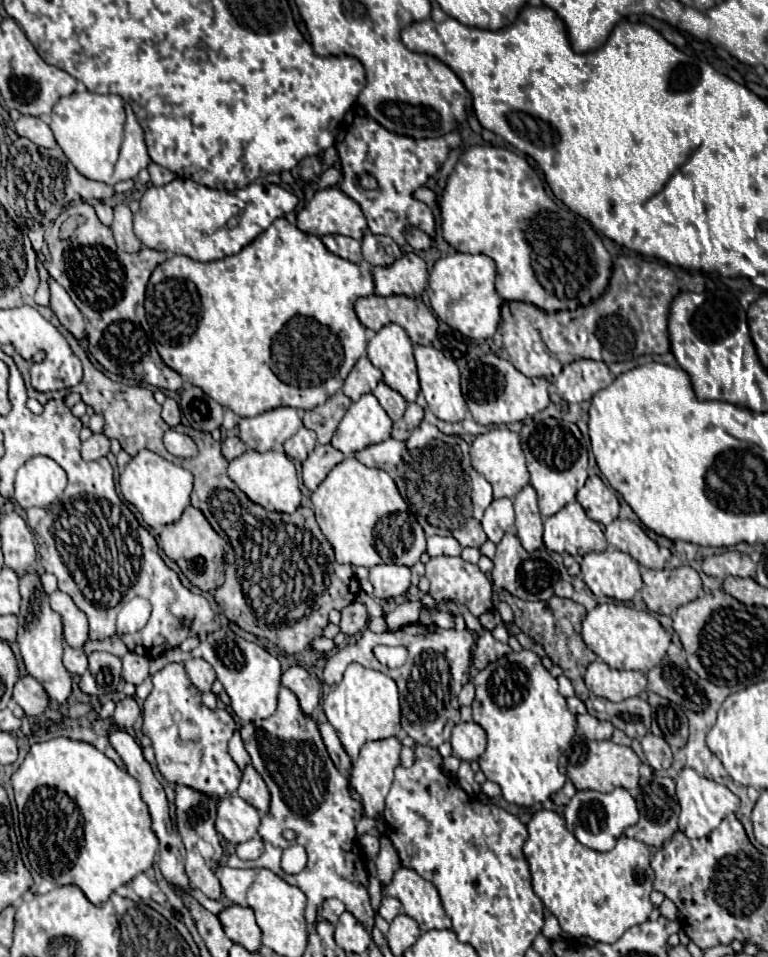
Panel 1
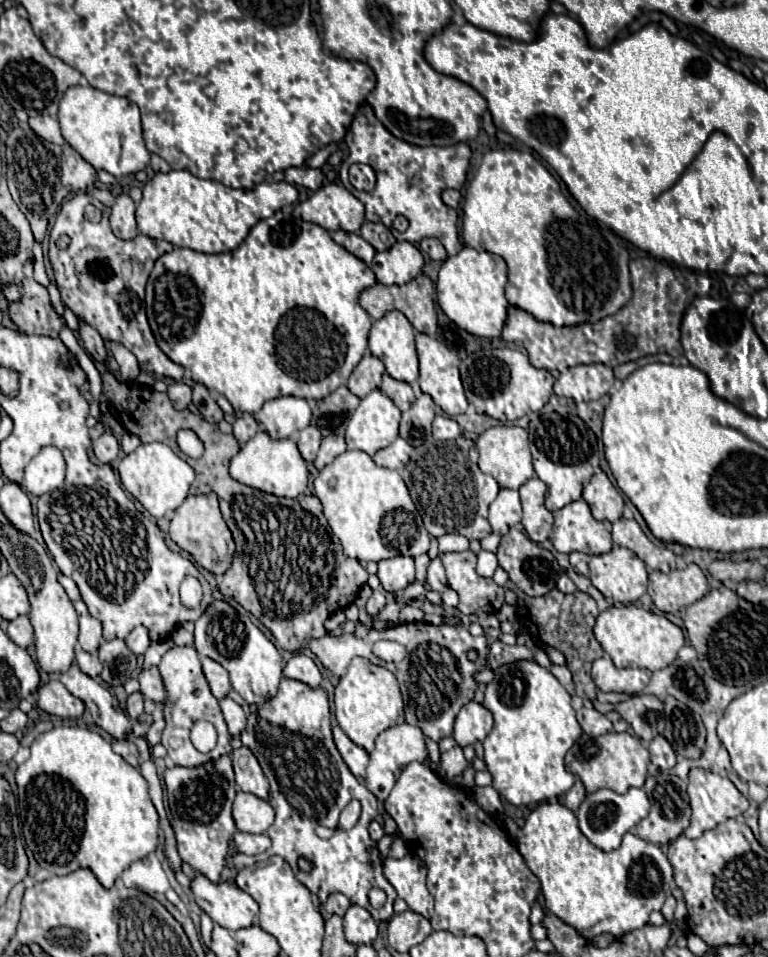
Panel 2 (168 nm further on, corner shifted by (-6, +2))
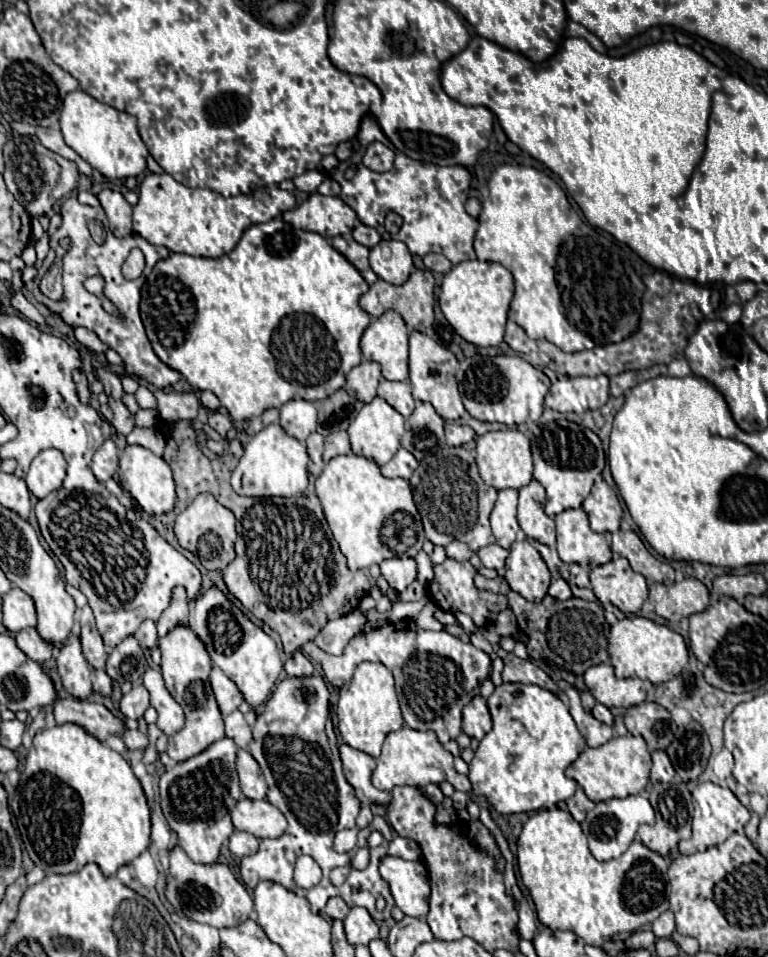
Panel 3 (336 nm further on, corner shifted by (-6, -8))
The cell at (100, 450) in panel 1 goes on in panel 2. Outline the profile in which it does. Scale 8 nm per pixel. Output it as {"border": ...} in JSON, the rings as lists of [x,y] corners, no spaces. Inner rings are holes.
{"border":[[[105,431],[95,443],[93,443],[93,451],[95,451],[95,457],[101,461],[101,463],[111,463],[117,459],[119,455],[119,443],[117,439],[113,437],[111,431]]]}

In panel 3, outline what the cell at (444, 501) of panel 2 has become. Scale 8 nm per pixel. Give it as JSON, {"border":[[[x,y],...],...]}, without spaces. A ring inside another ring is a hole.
{"border":[[[443,447],[435,455],[425,455],[411,477],[413,499],[423,519],[425,535],[433,545],[445,547],[451,541],[463,541],[471,551],[495,543],[489,527],[489,513],[497,499],[497,489],[487,487],[477,473],[475,457],[463,447]]]}

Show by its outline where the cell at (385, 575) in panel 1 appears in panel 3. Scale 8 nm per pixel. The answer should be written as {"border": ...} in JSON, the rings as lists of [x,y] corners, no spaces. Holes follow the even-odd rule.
{"border":[[[387,559],[381,563],[381,575],[387,579],[389,587],[395,589],[397,593],[405,591],[407,585],[411,585],[417,577],[415,561],[413,559]]]}

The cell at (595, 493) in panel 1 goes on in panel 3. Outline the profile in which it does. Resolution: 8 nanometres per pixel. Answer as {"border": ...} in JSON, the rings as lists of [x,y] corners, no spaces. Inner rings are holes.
{"border":[[[603,477],[595,479],[595,485],[587,497],[587,511],[591,529],[597,533],[615,533],[621,523],[623,509],[615,491],[603,481]]]}

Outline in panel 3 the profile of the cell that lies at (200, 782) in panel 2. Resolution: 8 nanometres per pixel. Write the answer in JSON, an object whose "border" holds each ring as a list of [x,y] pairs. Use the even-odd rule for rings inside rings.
{"border":[[[223,737],[213,743],[203,755],[177,763],[171,771],[161,775],[161,809],[169,827],[179,837],[179,847],[189,859],[203,865],[213,865],[219,859],[221,847],[229,841],[235,827],[231,823],[231,807],[241,797],[239,779],[235,771],[237,747],[231,739]]]}

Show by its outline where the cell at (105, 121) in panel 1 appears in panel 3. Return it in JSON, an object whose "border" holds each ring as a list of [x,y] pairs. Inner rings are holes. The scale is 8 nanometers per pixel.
{"border":[[[81,89],[71,91],[65,97],[61,111],[61,133],[65,137],[65,143],[69,143],[73,151],[77,151],[93,169],[97,169],[107,179],[137,177],[147,169],[145,159],[149,153],[137,133],[136,119],[126,112],[95,101]]]}

